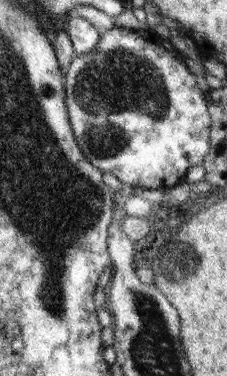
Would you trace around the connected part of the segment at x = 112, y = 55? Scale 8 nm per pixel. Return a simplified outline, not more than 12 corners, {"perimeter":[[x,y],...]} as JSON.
{"perimeter":[[112,27],[64,72],[79,147],[170,190],[211,150],[208,97]]}

